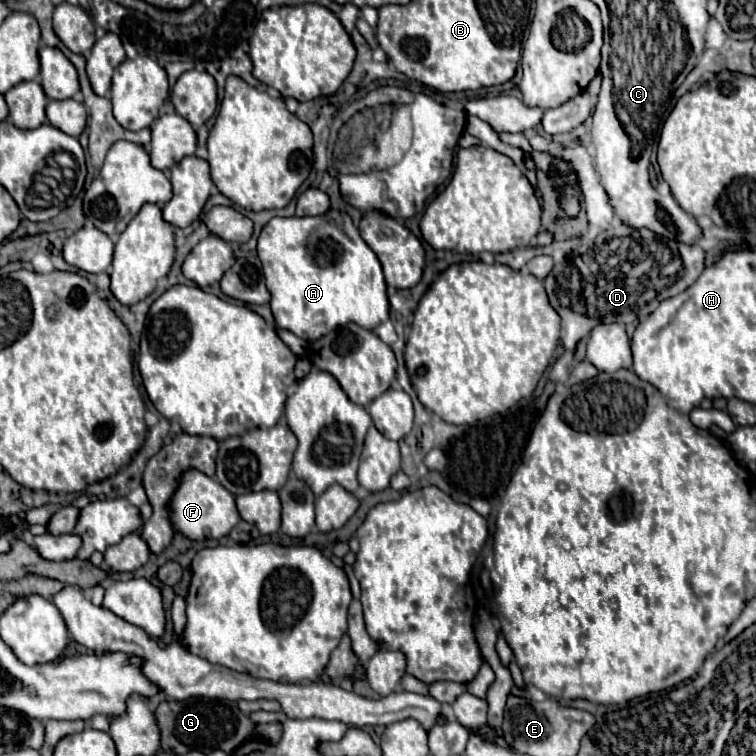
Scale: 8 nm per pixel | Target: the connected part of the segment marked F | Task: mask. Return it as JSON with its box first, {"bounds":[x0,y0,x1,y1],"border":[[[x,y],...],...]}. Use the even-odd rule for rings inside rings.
{"bounds":[171,470,241,542],"border":[[[185,470],[179,476],[179,486],[171,496],[171,524],[177,532],[181,532],[193,542],[219,540],[227,536],[239,520],[241,516],[235,508],[233,494],[227,492],[215,478],[209,478],[199,470]]]}

